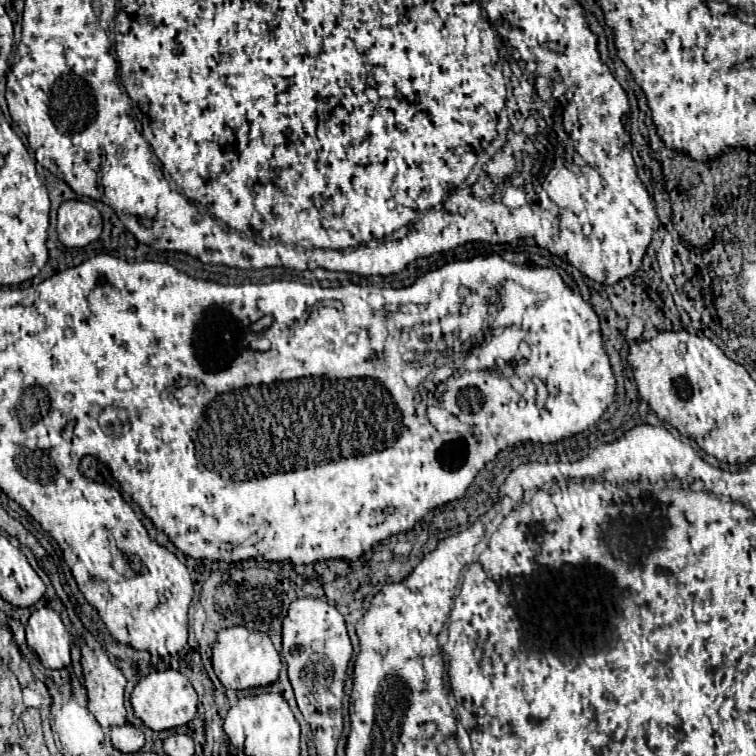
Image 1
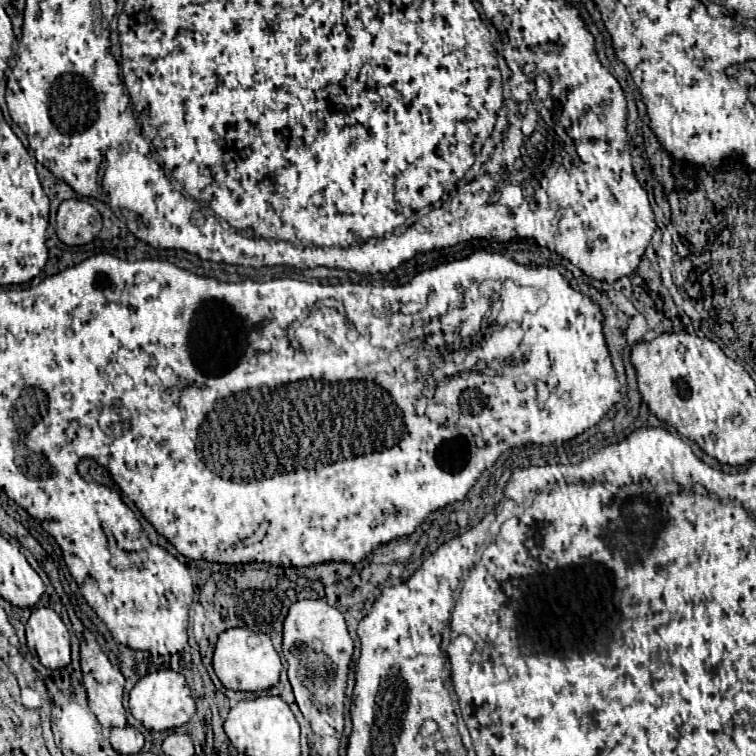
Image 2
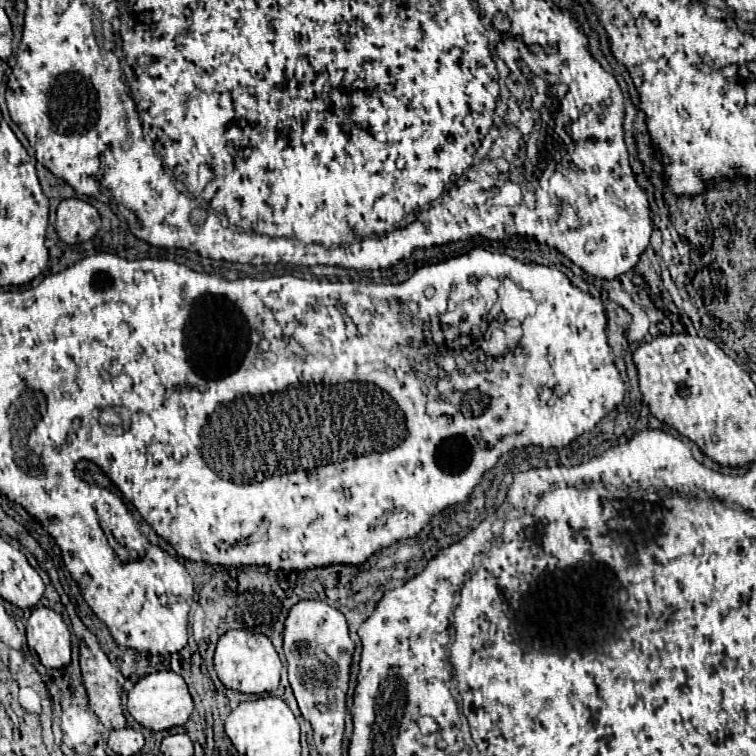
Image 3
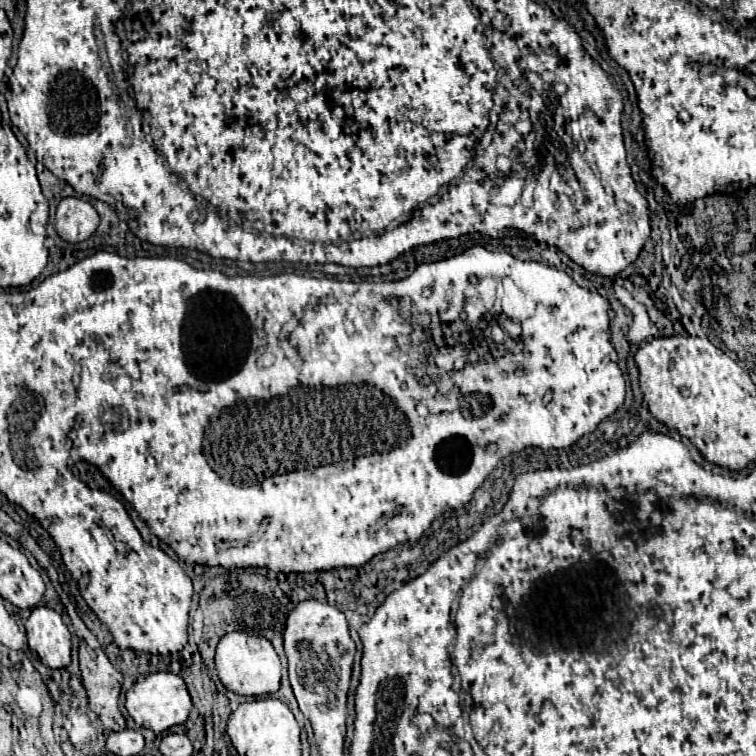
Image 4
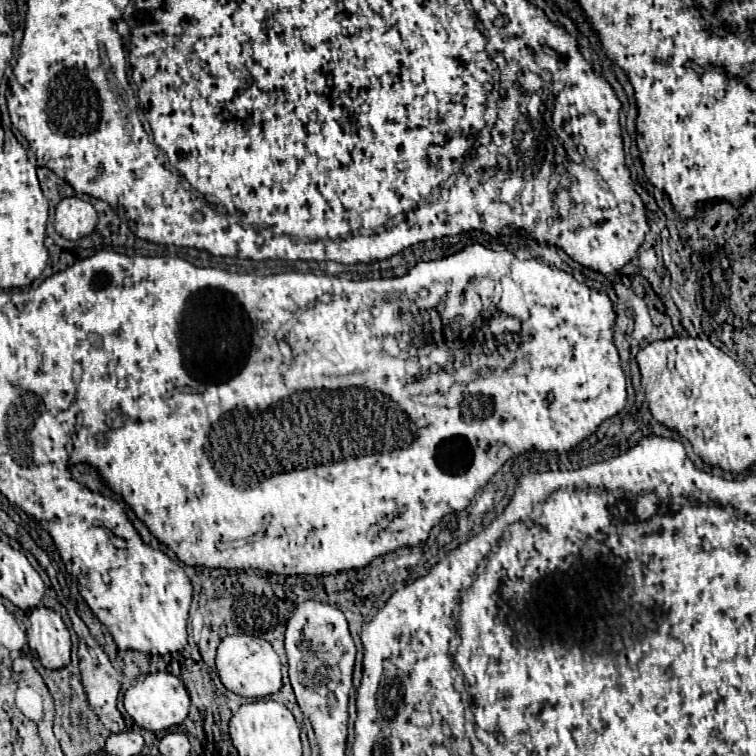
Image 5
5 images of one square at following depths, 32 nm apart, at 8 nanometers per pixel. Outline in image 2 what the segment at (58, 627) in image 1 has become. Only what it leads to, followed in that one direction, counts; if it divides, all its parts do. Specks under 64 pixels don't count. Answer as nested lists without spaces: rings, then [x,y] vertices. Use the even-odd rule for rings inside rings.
[[[52,608],[32,610],[25,625],[25,636],[28,646],[36,650],[42,666],[64,668],[70,664],[70,632]]]

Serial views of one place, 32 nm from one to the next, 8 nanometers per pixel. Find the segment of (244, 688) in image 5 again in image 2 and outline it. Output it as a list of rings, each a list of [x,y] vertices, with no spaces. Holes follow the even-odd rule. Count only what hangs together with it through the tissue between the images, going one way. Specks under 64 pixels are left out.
[[[232,628],[218,636],[214,650],[214,672],[230,690],[264,692],[278,684],[282,662],[266,634],[254,634],[246,628]]]

